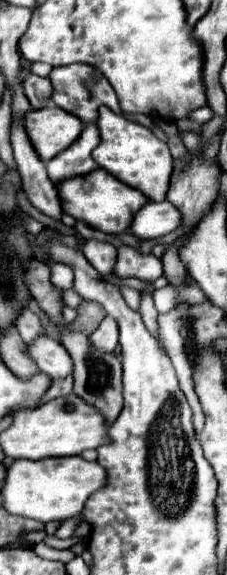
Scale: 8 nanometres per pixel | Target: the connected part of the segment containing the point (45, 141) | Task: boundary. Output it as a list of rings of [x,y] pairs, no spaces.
[[[45,106],[25,114],[25,130],[39,158],[51,160],[79,136],[83,124],[79,118],[57,106]]]

